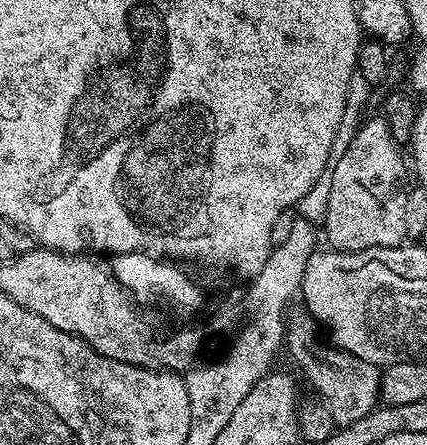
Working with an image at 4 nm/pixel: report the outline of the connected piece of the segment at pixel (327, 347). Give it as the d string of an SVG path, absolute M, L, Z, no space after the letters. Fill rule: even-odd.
M291 311L286 325L285 343L290 346L290 352L296 359L302 360L302 372L308 379L314 380L314 388L322 403L328 406L328 414L332 414L335 425L351 424L364 418L379 403L378 387L382 374L372 362L364 362L329 343L318 341L314 333L316 321L309 312Z

